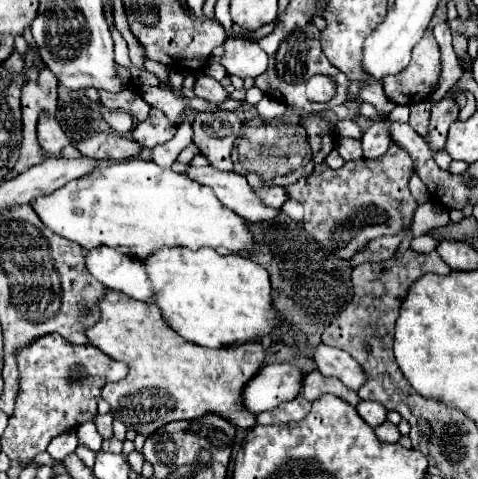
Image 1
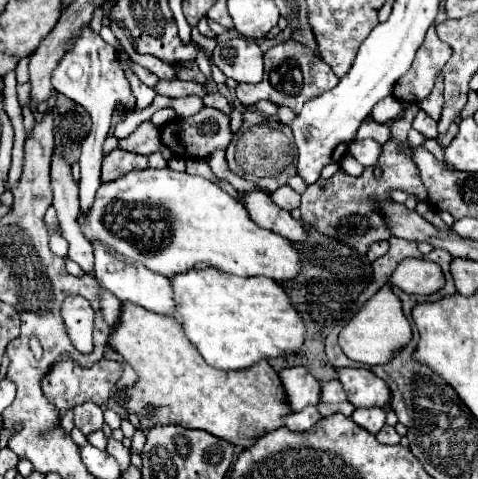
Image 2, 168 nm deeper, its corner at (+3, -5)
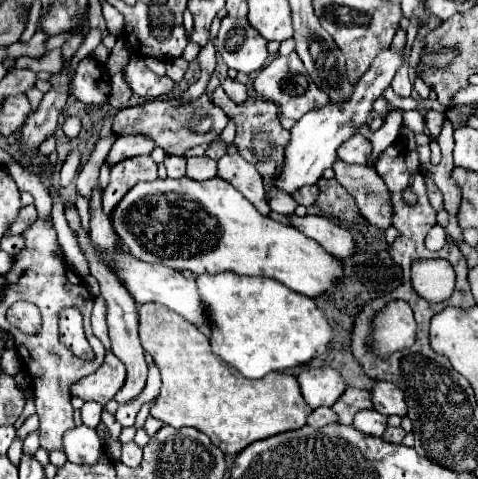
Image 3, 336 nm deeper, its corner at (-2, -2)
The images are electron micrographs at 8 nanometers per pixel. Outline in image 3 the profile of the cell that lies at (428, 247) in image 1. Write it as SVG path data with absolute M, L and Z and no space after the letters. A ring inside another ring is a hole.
M436 224L428 232L425 239L425 246L430 251L438 251L446 244L446 232L443 227Z

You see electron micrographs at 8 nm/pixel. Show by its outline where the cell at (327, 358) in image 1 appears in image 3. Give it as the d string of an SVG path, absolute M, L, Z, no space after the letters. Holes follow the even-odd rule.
M376 382L372 396L374 396L374 408L384 416L396 414L396 416L404 418L408 414L404 394L402 394L402 390L398 390L398 386L394 386L390 382Z

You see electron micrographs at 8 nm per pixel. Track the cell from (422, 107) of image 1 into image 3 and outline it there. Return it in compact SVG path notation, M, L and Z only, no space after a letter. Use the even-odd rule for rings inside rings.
M430 110L430 112L426 112L426 120L428 120L428 130L430 130L432 138L436 138L442 130L442 124L444 124L444 112Z

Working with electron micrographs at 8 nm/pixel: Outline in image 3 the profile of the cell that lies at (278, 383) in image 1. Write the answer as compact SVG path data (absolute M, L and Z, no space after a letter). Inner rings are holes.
M312 368L304 370L298 376L304 400L308 402L310 408L320 408L320 406L334 406L338 398L344 394L348 384L340 376L338 370L334 368Z

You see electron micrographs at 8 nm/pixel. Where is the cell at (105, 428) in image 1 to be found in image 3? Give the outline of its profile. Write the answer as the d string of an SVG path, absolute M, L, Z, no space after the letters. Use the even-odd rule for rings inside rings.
M86 402L82 406L82 422L90 428L96 428L100 424L100 412L102 412L102 406L98 402Z

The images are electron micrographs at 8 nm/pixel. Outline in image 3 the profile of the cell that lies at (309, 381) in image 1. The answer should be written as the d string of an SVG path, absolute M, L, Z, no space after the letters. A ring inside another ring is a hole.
M346 388L342 398L334 404L334 412L338 414L342 424L352 424L352 418L358 410L372 408L372 394L360 388Z

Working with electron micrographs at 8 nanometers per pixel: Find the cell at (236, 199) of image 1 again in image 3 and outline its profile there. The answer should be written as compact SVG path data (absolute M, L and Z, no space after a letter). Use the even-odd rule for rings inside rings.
M308 214L304 218L292 216L292 226L298 228L304 236L316 240L322 248L326 248L336 258L344 260L356 254L356 242L352 234L344 226L336 224L326 216L318 216L318 214Z

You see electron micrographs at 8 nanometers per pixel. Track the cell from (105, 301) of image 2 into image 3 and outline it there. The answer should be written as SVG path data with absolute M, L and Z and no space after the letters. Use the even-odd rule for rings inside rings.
M68 208L66 210L66 220L70 224L70 228L74 230L74 234L78 236L78 242L82 246L82 252L86 254L88 258L88 264L90 264L90 272L92 276L98 280L100 284L100 296L106 300L108 304L108 328L110 328L110 340L112 340L112 352L124 362L124 366L128 368L128 376L126 376L126 384L122 386L122 390L114 396L118 404L126 404L126 402L132 402L142 390L144 390L144 384L146 384L146 370L148 370L148 364L144 360L144 350L140 346L140 338L138 338L138 306L134 302L134 298L130 296L130 292L118 282L116 274L112 274L108 268L104 268L102 262L98 262L98 256L90 244L90 236L88 232L80 226L80 218L78 218L78 212L76 208Z

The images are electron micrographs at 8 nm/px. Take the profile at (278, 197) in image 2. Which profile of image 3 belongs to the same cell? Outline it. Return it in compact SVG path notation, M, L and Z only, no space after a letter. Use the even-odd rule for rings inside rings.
M304 186L300 192L294 194L294 200L302 206L312 206L318 198L318 186Z

